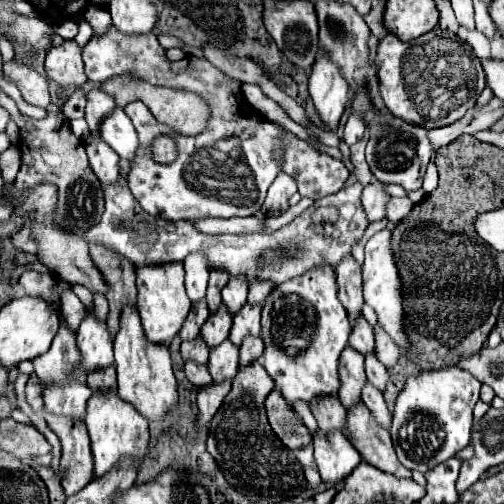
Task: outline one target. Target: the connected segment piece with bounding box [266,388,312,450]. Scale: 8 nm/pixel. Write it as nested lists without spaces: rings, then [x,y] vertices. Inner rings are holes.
[[[272,390],[266,398],[266,412],[268,422],[276,436],[292,450],[308,446],[312,442],[312,436],[308,428],[302,424],[302,420],[296,416],[294,410],[288,410],[288,404],[284,402],[284,396],[280,390]]]

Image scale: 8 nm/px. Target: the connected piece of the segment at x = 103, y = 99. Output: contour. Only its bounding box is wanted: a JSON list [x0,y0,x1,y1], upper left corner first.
[86,88,116,138]

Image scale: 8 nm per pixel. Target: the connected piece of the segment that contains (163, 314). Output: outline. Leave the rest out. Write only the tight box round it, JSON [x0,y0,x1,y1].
[136,262,192,344]

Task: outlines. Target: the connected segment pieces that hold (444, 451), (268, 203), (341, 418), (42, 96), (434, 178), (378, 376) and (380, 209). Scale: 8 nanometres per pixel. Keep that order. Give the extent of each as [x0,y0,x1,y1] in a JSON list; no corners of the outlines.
[[390,366,480,472],[262,174,296,216],[312,394,346,434],[4,60,50,108],[422,160,438,194],[364,352,388,390],[362,180,390,222]]

